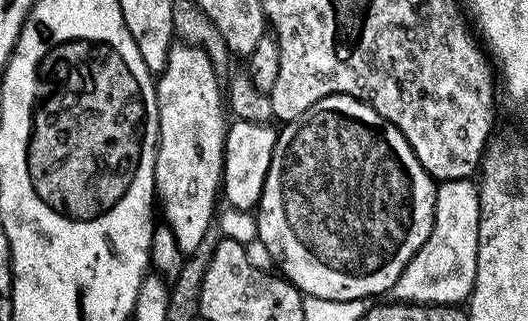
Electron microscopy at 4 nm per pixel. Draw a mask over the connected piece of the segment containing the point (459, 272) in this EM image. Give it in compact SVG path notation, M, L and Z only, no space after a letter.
M471 178L443 181L437 186L438 194L434 204L434 226L420 251L412 255L408 267L396 279L392 290L395 301L409 301L416 305L458 305L469 298L476 279L476 255L478 254L478 220L480 220L480 203L478 202L478 185Z

